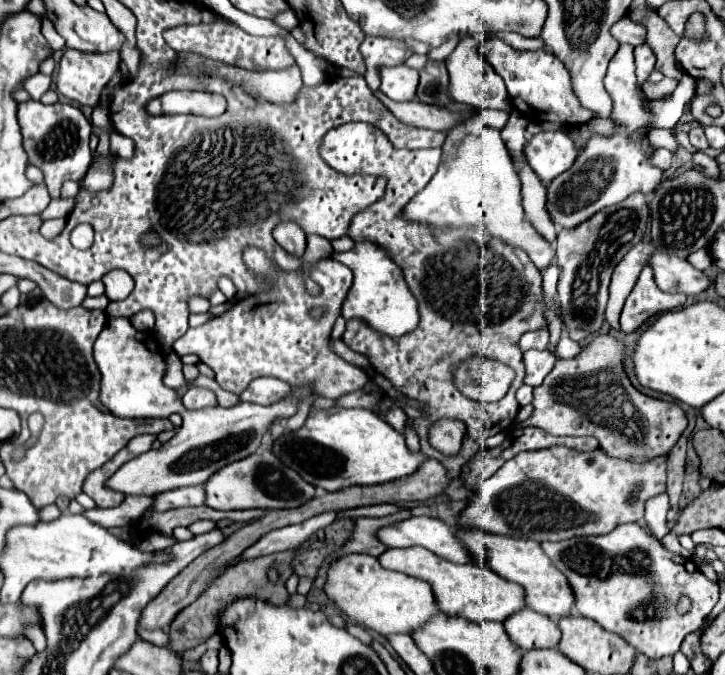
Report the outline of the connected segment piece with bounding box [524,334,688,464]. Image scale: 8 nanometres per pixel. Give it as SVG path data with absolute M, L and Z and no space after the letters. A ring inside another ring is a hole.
M598 334L586 348L582 348L576 358L556 360L554 370L544 378L542 386L534 388L534 414L524 422L524 426L536 426L554 436L594 436L600 442L598 448L604 454L636 464L654 460L656 456L666 456L686 430L686 416L672 402L640 394L624 374L622 356L624 344L620 340L612 338L610 334Z

